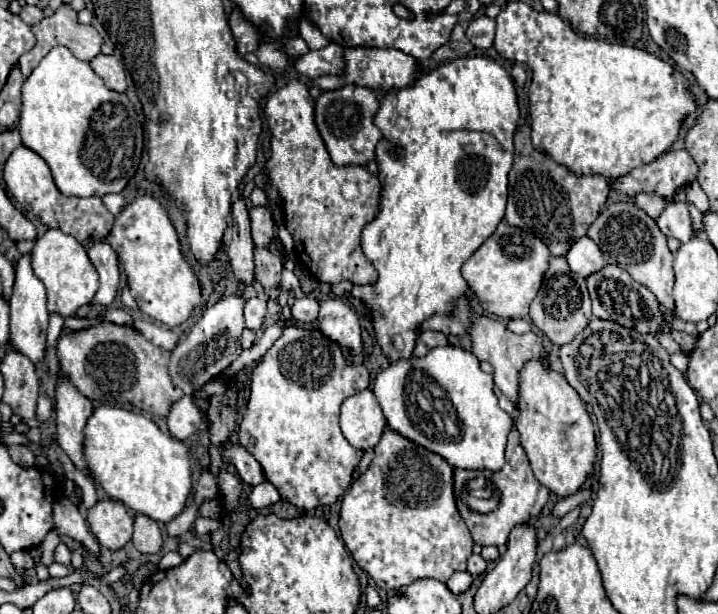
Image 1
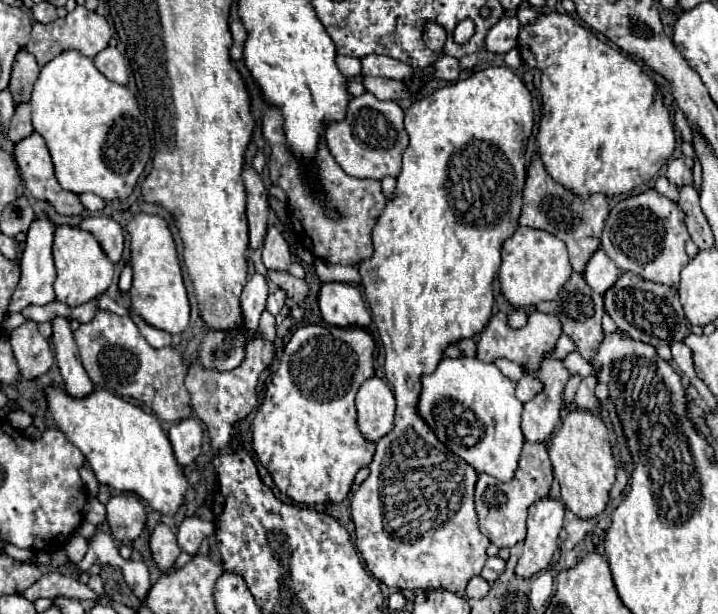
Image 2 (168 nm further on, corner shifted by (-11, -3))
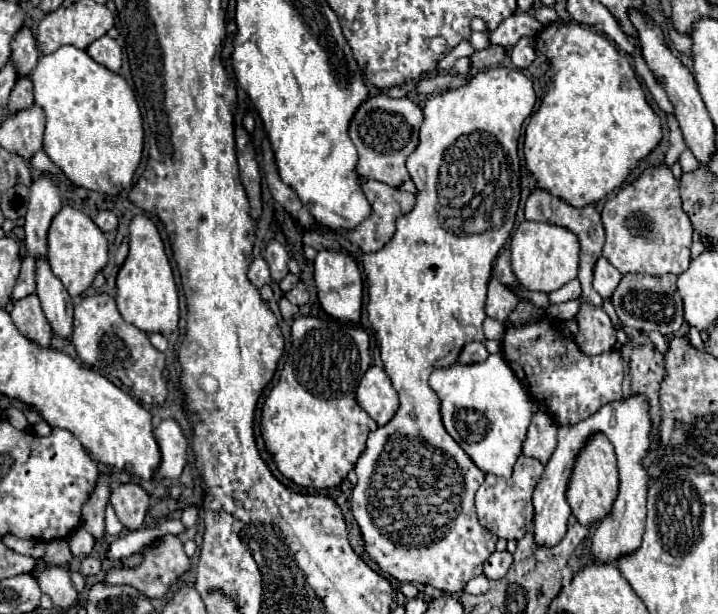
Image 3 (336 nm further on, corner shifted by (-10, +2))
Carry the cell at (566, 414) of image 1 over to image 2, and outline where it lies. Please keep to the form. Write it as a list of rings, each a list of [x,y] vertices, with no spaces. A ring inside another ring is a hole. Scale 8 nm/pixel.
[[[575,409],[563,419],[561,431],[555,431],[547,445],[555,477],[561,485],[561,499],[567,509],[579,519],[597,517],[609,503],[609,491],[617,473],[617,461],[611,449],[611,433],[605,423],[591,411]]]

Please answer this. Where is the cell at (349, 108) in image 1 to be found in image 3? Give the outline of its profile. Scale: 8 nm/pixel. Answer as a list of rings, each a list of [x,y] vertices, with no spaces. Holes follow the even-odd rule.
[[[370,96],[360,104],[354,118],[350,120],[350,138],[358,150],[356,172],[364,180],[378,180],[388,186],[398,186],[410,178],[404,162],[418,142],[418,126],[422,122],[422,110],[410,98],[388,98]]]

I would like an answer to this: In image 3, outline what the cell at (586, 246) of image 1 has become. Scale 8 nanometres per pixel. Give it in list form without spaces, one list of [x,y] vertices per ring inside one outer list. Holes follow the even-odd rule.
[[[600,256],[596,266],[594,266],[594,290],[602,298],[610,298],[610,294],[616,290],[622,274],[604,258]]]

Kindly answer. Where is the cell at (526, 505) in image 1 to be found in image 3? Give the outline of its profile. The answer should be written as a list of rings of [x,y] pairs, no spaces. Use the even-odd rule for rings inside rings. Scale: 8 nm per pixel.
[[[520,454],[514,466],[514,474],[508,480],[494,476],[494,474],[486,474],[484,482],[480,484],[476,492],[476,512],[478,512],[480,524],[498,538],[520,540],[532,526],[534,508],[530,506],[530,498],[532,498],[532,490],[538,478],[542,476],[542,472],[544,472],[544,464],[540,460]]]

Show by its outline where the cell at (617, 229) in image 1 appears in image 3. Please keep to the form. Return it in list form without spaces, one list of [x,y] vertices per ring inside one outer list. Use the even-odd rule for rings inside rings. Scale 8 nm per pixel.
[[[666,166],[644,170],[636,182],[624,186],[612,200],[608,200],[602,210],[602,224],[606,230],[602,256],[622,274],[646,272],[652,276],[680,276],[690,264],[694,228],[688,214],[682,210],[678,180]]]

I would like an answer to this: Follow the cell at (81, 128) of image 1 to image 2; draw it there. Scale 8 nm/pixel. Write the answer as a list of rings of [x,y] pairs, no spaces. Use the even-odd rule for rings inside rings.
[[[63,51],[51,59],[33,87],[33,127],[47,141],[55,177],[71,193],[95,193],[105,201],[125,199],[133,193],[149,155],[145,119],[133,93],[109,81],[89,57]]]

